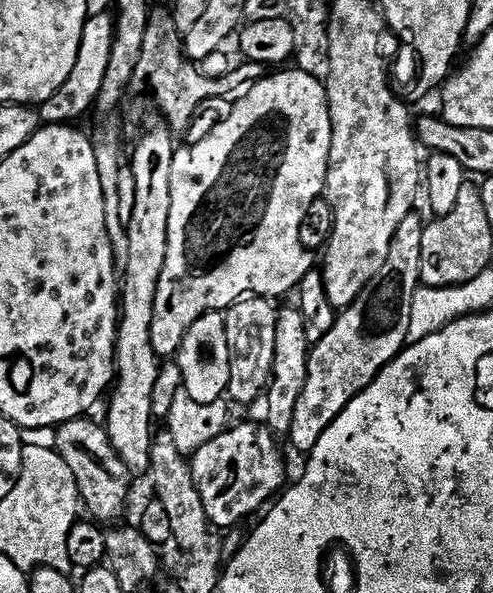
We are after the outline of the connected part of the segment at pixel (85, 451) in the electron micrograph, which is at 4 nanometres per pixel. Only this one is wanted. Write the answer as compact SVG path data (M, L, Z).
M82 417L65 422L56 428L54 448L69 466L69 471L77 481L77 489L82 506L91 513L90 518L103 525L115 522L123 513L133 475L125 467L112 447L106 428Z

